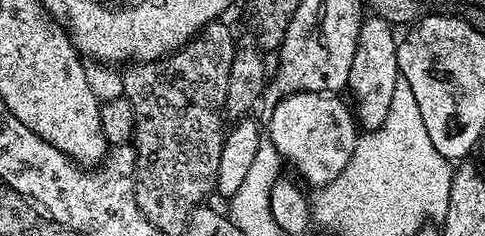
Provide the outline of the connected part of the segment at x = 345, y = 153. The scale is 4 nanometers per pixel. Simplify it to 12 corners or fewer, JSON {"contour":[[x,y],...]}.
{"contour":[[285,94],[266,134],[315,184],[352,158],[358,123],[336,94]]}

